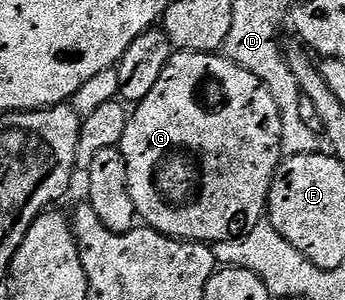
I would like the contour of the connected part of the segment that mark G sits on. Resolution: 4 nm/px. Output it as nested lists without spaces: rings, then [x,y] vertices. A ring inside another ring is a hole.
[[[175,51],[172,52],[165,71],[161,71],[161,79],[157,79],[153,91],[149,91],[149,95],[145,95],[145,99],[134,106],[129,123],[125,127],[125,135],[117,148],[123,153],[131,186],[148,185],[151,189],[160,189],[161,192],[168,193],[171,196],[151,197],[148,201],[142,195],[136,196],[135,212],[141,215],[142,220],[143,217],[147,220],[144,222],[150,228],[156,229],[159,233],[164,233],[166,237],[177,237],[181,241],[198,241],[200,243],[234,241],[242,237],[244,233],[254,229],[256,225],[264,220],[267,211],[267,196],[271,190],[271,184],[275,182],[275,172],[284,160],[281,111],[278,110],[277,103],[274,102],[269,87],[261,79],[257,79],[255,75],[250,74],[245,67],[238,66],[237,63],[231,62],[222,55]]]

